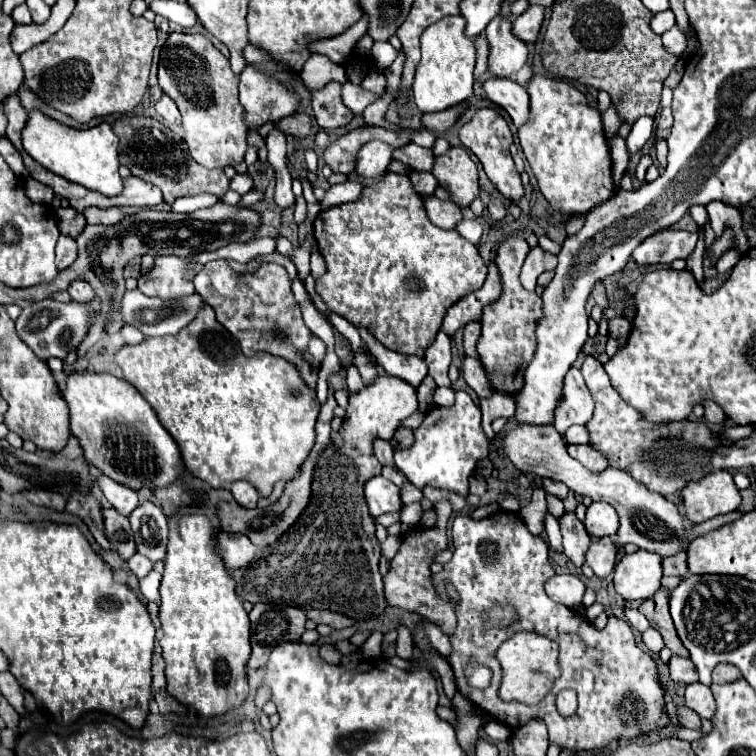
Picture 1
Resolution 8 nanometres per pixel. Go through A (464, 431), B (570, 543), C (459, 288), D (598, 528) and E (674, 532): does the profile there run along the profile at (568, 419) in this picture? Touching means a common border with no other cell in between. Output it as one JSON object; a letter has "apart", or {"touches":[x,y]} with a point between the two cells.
{"A":"apart","B":"apart","C":"apart","D":"apart","E":{"touches":[556,430]}}

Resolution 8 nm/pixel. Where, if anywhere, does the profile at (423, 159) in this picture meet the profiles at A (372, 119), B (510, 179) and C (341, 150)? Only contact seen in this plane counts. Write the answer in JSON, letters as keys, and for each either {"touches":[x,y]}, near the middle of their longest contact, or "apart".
{"A":"apart","B":"apart","C":{"touches":[403,145]}}

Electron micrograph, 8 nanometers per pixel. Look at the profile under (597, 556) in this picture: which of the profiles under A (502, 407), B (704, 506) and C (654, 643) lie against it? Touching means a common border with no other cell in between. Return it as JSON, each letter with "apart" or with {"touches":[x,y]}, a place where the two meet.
{"A":"apart","B":"apart","C":"apart"}

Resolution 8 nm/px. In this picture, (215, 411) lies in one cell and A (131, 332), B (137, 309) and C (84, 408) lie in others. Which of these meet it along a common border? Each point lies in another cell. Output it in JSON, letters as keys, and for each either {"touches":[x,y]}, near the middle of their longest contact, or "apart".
{"A":{"touches":[137,343]},"B":{"touches":[181,329]},"C":{"touches":[158,420]}}

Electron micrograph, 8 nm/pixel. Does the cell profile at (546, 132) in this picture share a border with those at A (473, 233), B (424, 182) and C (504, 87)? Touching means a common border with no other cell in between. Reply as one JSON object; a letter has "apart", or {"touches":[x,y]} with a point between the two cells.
{"A":"apart","B":"apart","C":{"touches":[529,107]}}

